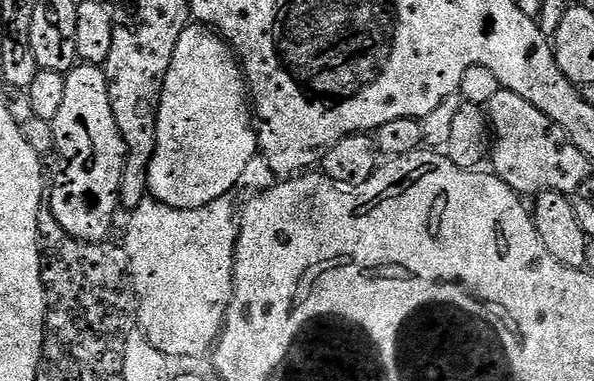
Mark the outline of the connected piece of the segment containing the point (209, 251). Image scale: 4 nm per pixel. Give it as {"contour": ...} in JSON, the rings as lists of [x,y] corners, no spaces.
{"contour":[[[147,196],[136,209],[129,211],[130,223],[126,226],[126,239],[124,245],[128,252],[130,261],[130,277],[134,280],[134,290],[138,294],[138,313],[136,315],[137,325],[146,334],[146,339],[160,352],[164,352],[167,358],[198,358],[201,354],[209,355],[213,351],[218,338],[222,334],[222,327],[226,325],[226,309],[230,306],[230,298],[234,294],[234,253],[238,243],[238,220],[240,217],[239,203],[233,202],[233,197],[217,198],[212,204],[201,206],[195,210],[177,210],[168,204],[158,202]]]}

